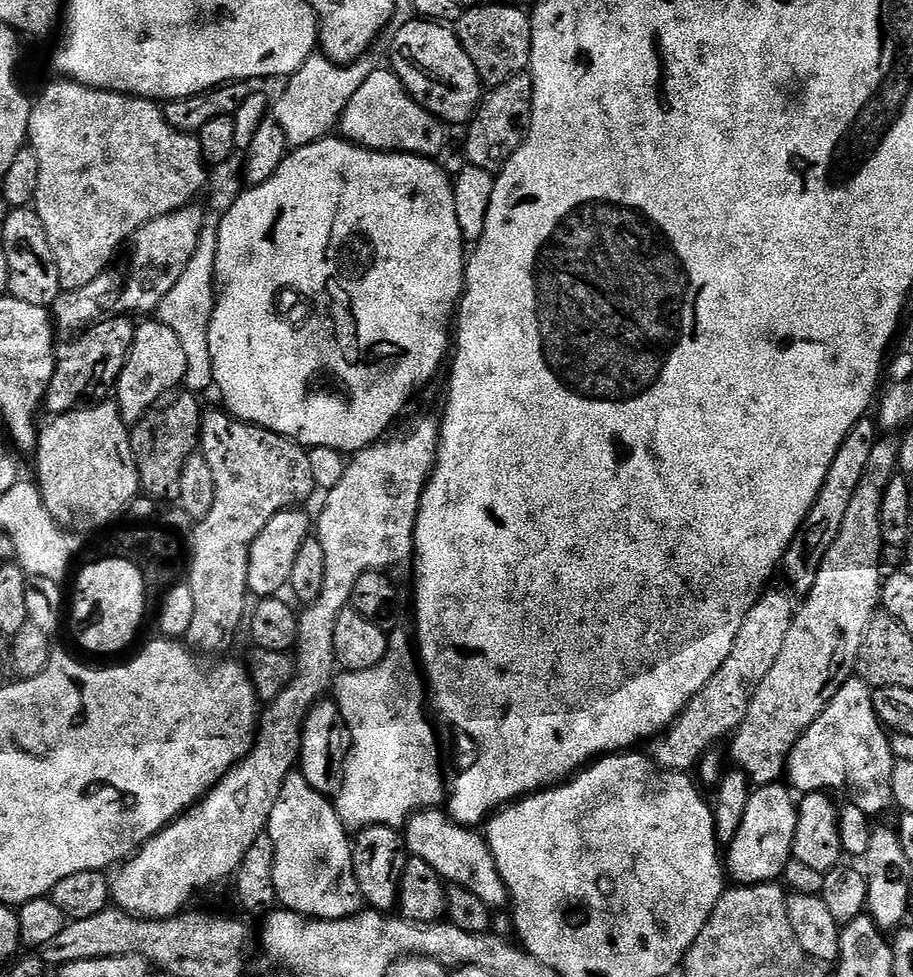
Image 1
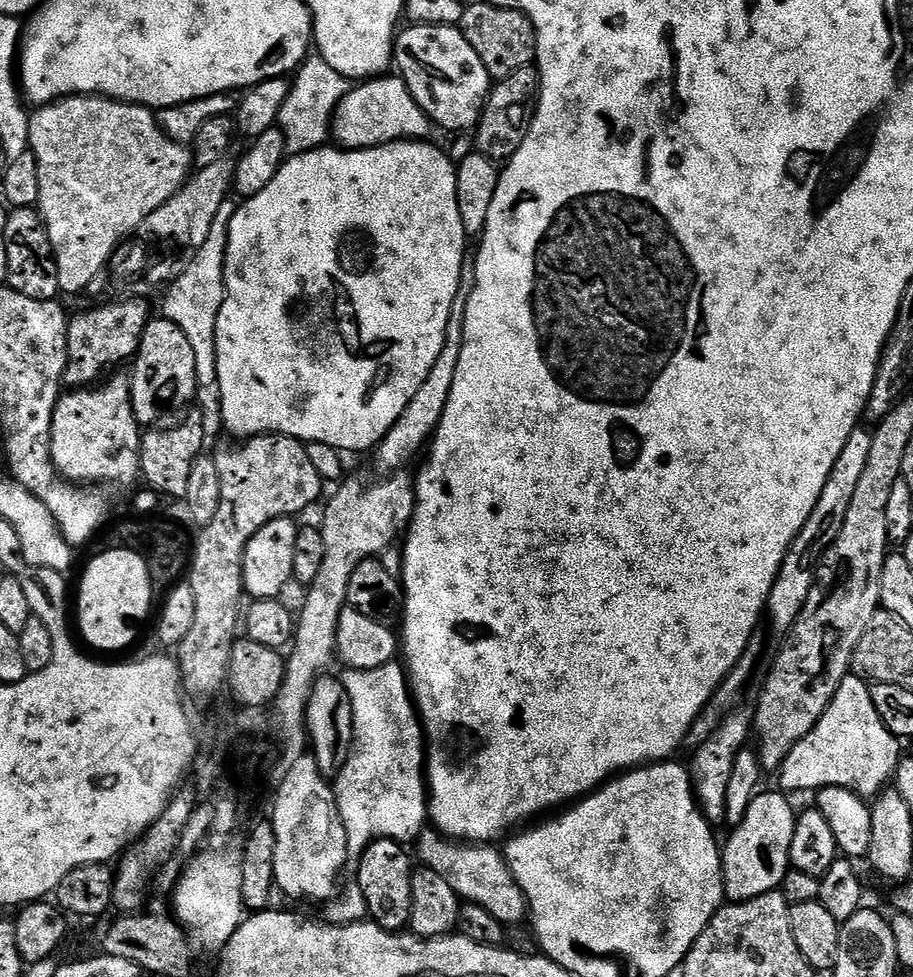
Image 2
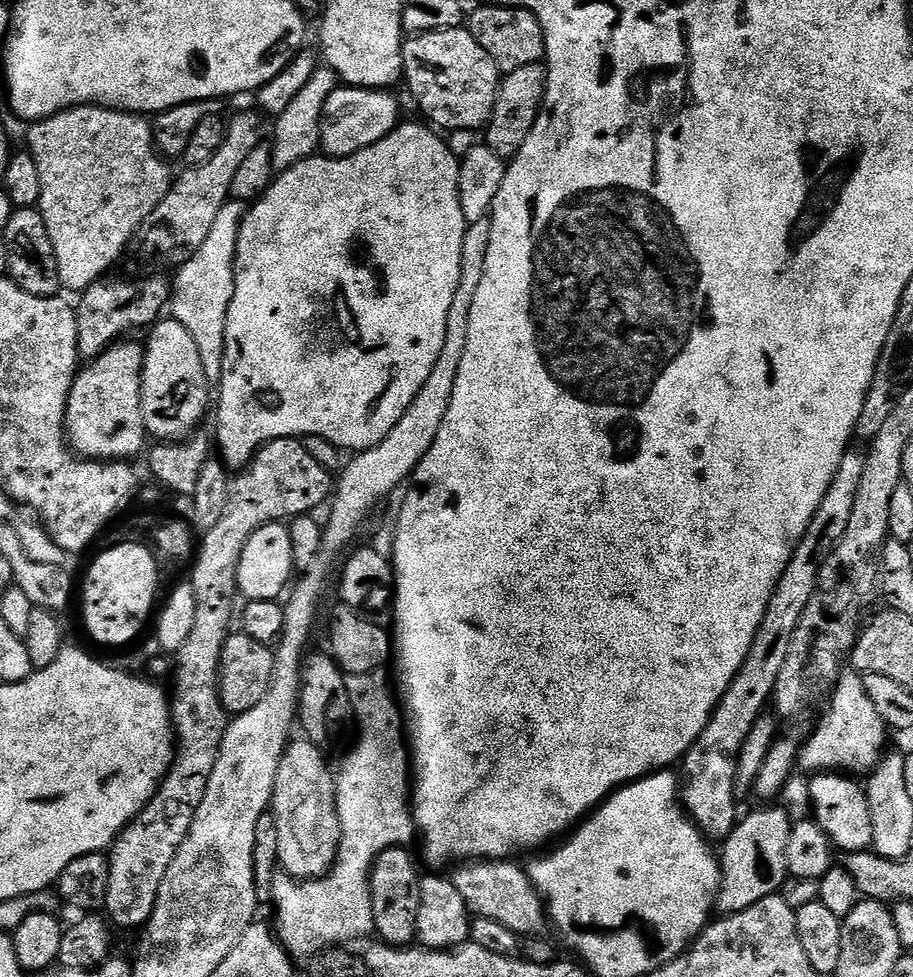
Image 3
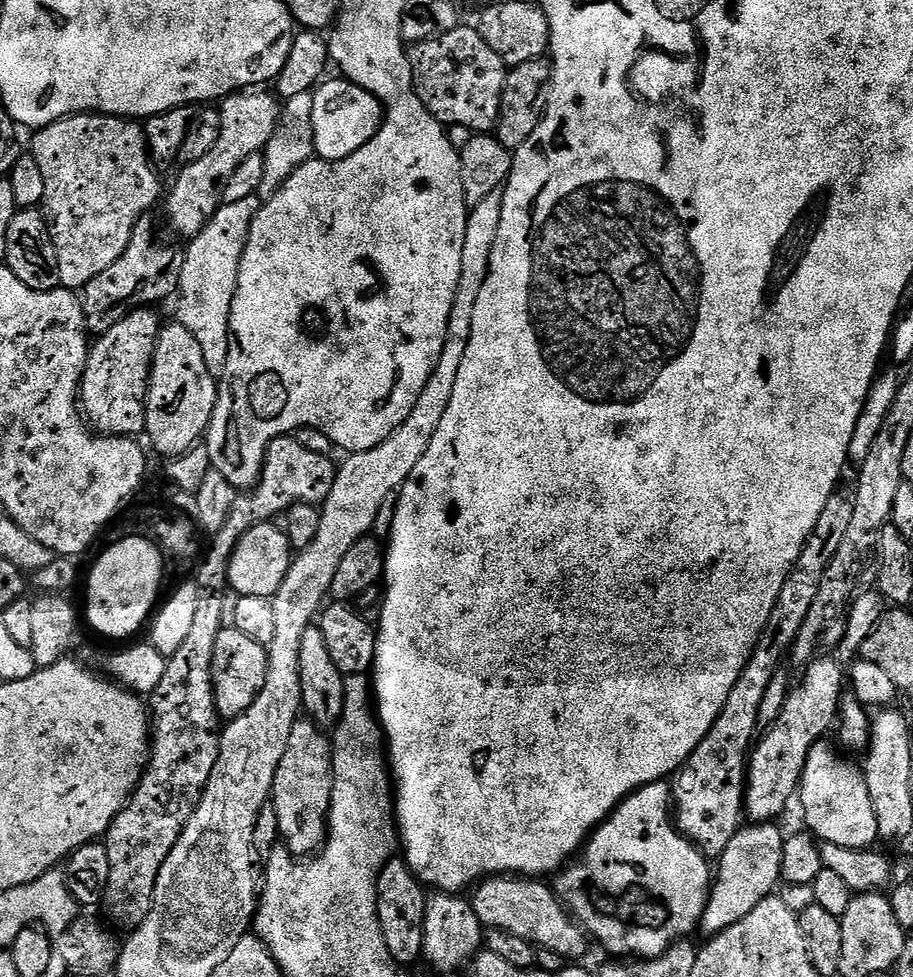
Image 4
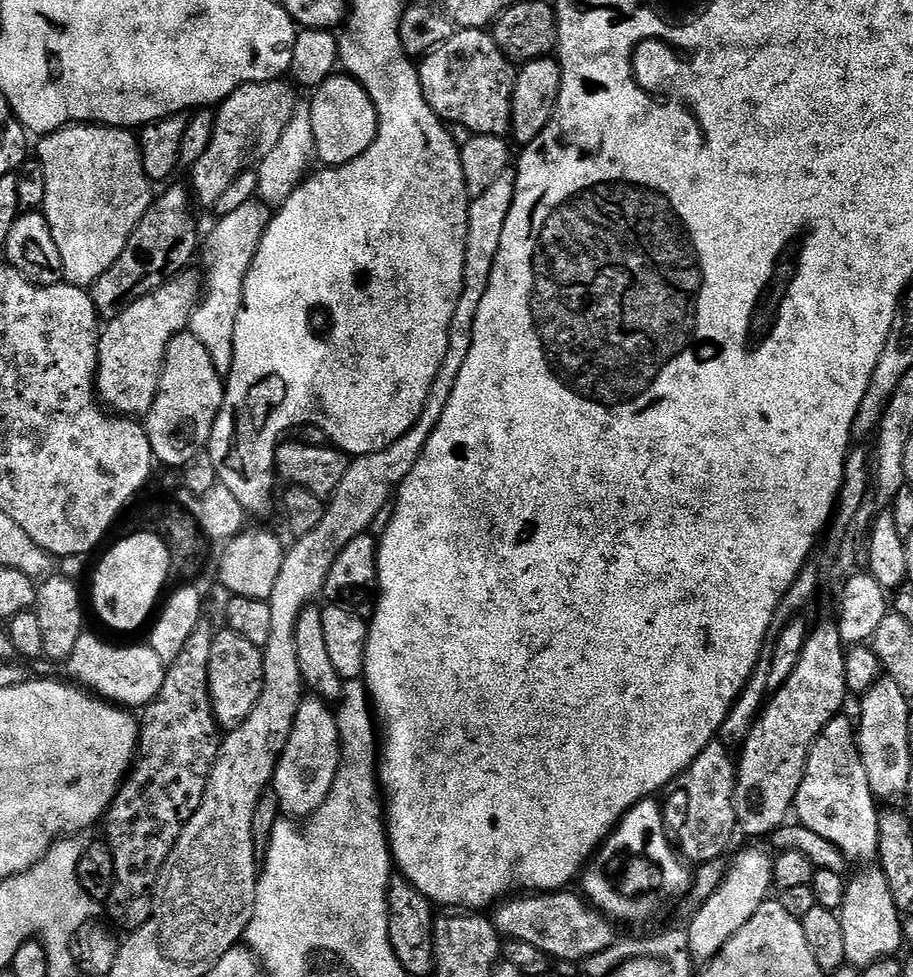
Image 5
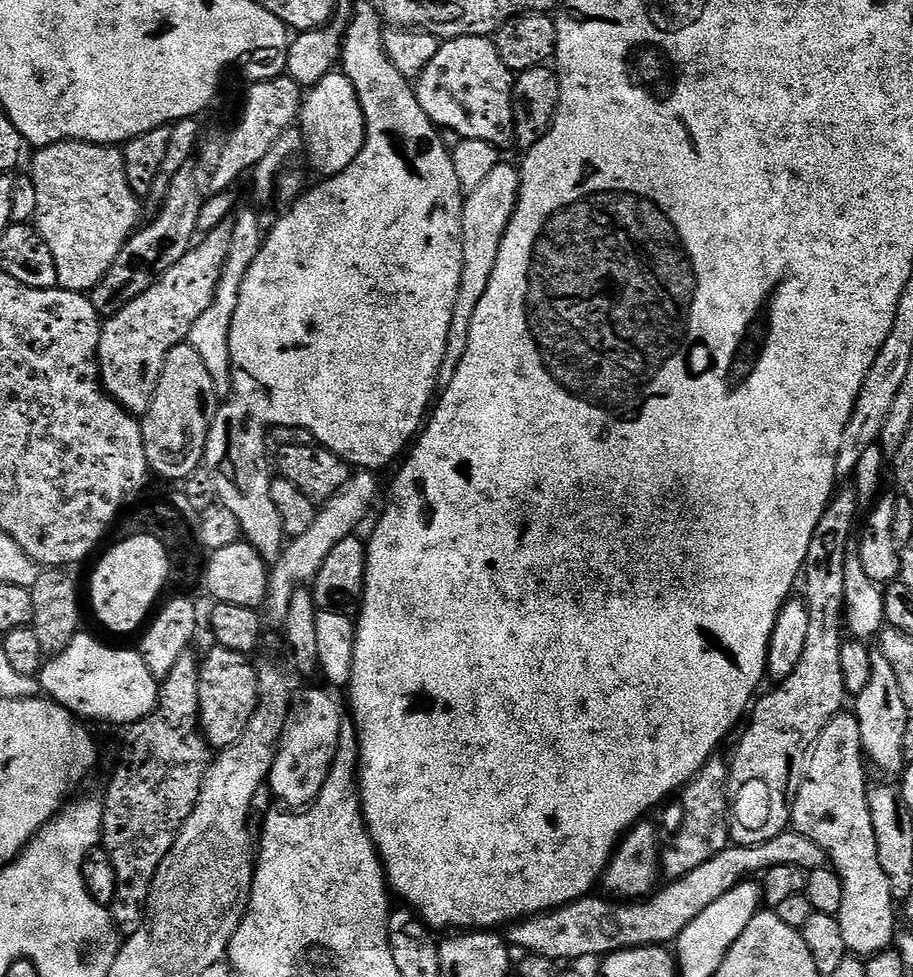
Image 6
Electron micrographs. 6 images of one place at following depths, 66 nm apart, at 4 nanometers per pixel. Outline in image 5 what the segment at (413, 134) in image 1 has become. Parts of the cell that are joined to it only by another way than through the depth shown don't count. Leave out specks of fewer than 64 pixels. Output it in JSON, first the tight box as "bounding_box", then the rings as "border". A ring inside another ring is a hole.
{"bounding_box":[310,74,380,168],"border":[[[332,74],[315,89],[314,95],[316,97],[311,97],[310,103],[316,156],[321,165],[341,168],[361,156],[374,142],[380,115],[364,87],[347,74]]]}

